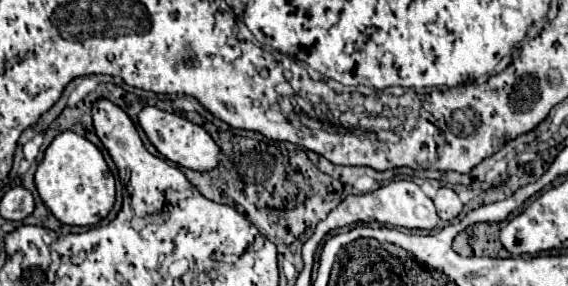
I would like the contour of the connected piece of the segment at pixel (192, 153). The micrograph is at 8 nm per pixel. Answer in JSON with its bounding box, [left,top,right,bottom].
[137,107,221,171]

